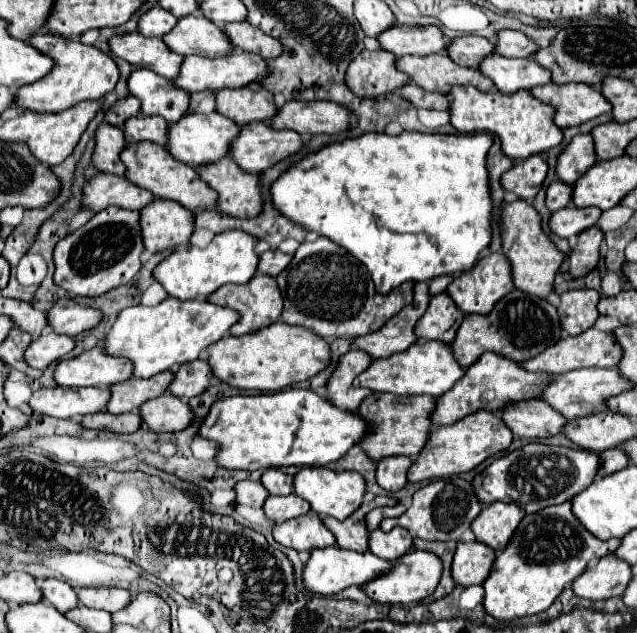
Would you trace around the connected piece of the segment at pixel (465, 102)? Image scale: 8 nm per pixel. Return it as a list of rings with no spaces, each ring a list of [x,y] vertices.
[[[472,85],[454,87],[450,93],[450,123],[460,133],[490,133],[496,135],[502,143],[502,151],[516,159],[524,161],[530,155],[544,153],[562,143],[564,133],[558,125],[554,125],[556,109],[538,101],[530,91],[518,91],[516,95],[504,95],[500,91],[478,91]]]

